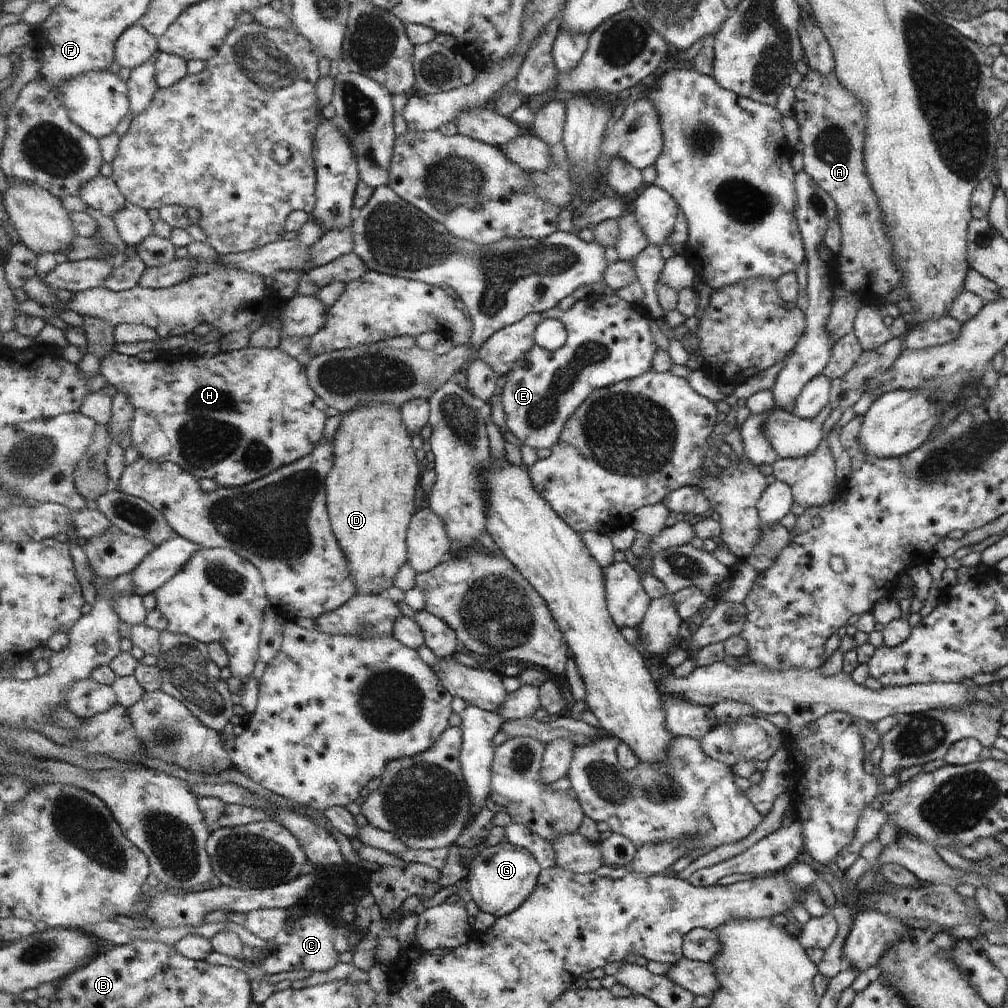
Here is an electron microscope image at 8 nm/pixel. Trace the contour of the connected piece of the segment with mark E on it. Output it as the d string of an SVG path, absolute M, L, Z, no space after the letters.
M595 294L582 301L576 301L567 310L555 307L543 313L545 319L561 321L568 332L565 346L556 351L545 350L537 343L533 345L526 358L516 362L513 369L505 375L505 383L501 396L501 404L506 412L508 430L523 444L531 448L548 448L551 450L562 437L566 422L577 412L578 408L597 389L609 388L621 381L628 381L649 372L653 366L655 353L659 348L655 345L649 314L641 305L631 304L611 295Z

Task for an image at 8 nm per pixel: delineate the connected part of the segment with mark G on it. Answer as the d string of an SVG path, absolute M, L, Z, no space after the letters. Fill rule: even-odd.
M504 840L476 854L470 869L466 882L471 901L481 911L489 912L497 918L515 912L532 895L543 870L539 861L526 848Z

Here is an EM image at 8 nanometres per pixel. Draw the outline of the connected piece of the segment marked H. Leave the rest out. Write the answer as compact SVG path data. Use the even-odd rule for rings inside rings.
M245 347L238 351L219 352L213 356L181 357L179 360L159 360L158 358L150 362L142 362L139 358L121 355L113 351L106 356L100 367L100 373L108 383L118 388L119 393L128 394L135 405L134 419L131 426L131 444L137 446L140 453L146 459L153 462L173 461L189 471L195 478L211 478L217 484L217 488L228 489L242 487L267 475L273 474L285 465L293 464L310 454L317 448L323 440L323 434L327 430L327 410L328 404L315 392L310 385L308 365L299 364L297 360L288 356L279 348L262 349Z

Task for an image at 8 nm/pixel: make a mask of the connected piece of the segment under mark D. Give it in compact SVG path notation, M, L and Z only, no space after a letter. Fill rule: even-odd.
M371 403L370 405L342 413L339 428L333 437L334 468L331 469L330 474L325 479L325 495L328 500L328 511L335 536L342 546L343 552L347 555L348 567L354 581L357 583L359 593L379 594L385 592L387 588L391 588L394 585L395 577L409 560L407 533L409 532L410 522L413 520L414 514L420 510L416 499L419 498L420 482L424 473L421 462L415 456L416 448L411 444L411 436L412 434L407 430L403 422L402 410L398 406L395 406L393 403Z

